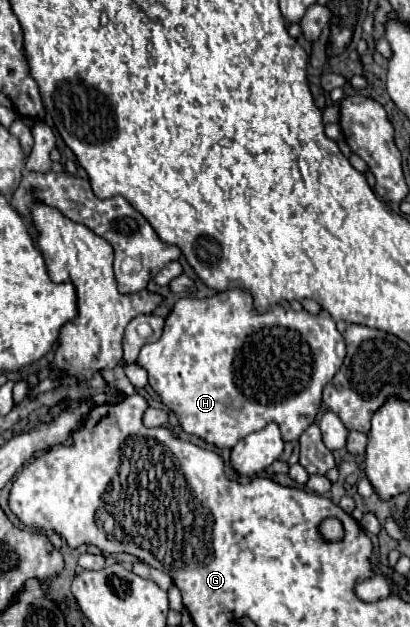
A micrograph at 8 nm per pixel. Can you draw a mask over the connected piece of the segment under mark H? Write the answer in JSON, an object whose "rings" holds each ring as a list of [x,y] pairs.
{"rings":[[[236,287],[236,289],[228,289],[228,291],[222,291],[222,293],[216,293],[214,297],[208,297],[208,299],[182,297],[182,299],[174,305],[172,315],[166,319],[164,333],[162,333],[160,341],[156,341],[156,343],[146,343],[146,345],[140,349],[140,355],[138,355],[136,363],[138,363],[142,369],[148,371],[148,383],[150,383],[150,387],[160,395],[162,403],[178,417],[180,427],[184,429],[184,433],[196,435],[196,437],[204,439],[206,443],[210,443],[210,445],[214,445],[214,447],[218,447],[218,449],[232,449],[232,447],[234,447],[240,439],[244,439],[248,433],[260,431],[260,429],[266,427],[268,423],[276,423],[276,425],[280,427],[280,433],[282,433],[284,443],[298,441],[300,435],[314,423],[316,413],[320,411],[320,403],[322,403],[322,389],[324,389],[324,385],[336,375],[336,371],[340,369],[344,357],[346,357],[344,339],[342,339],[342,335],[338,333],[336,323],[334,323],[334,319],[328,315],[326,309],[320,309],[318,315],[312,315],[312,313],[308,313],[308,311],[294,311],[294,309],[290,309],[290,307],[274,305],[274,307],[270,307],[268,311],[258,313],[258,311],[254,309],[254,305],[250,303],[248,291]]]}

